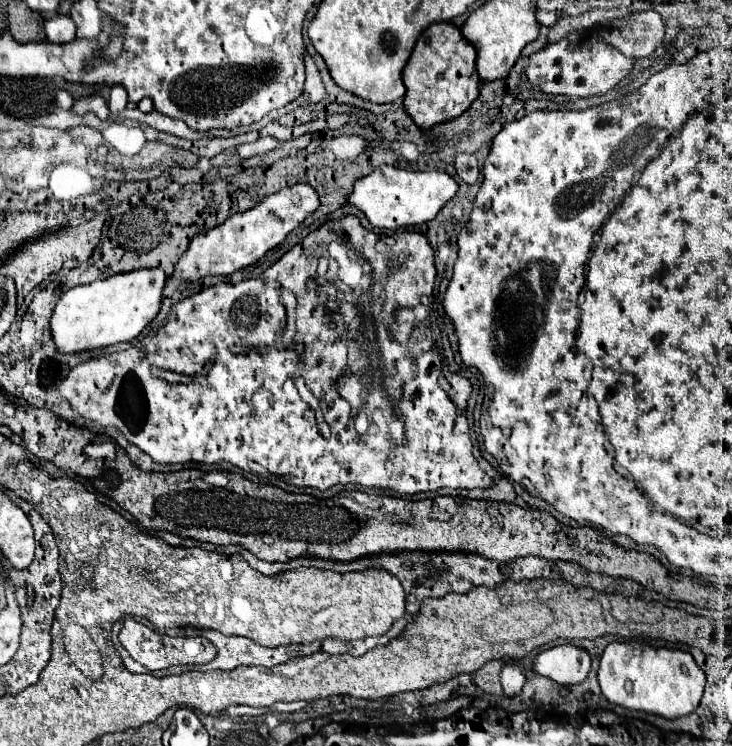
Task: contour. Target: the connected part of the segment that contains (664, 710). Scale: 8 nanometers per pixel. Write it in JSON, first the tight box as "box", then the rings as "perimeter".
{"box":[599,643,705,719],"perimeter":[[[611,643],[599,663],[599,685],[609,703],[629,711],[643,711],[665,719],[679,719],[695,711],[705,689],[705,673],[685,651],[651,647],[649,643]]]}

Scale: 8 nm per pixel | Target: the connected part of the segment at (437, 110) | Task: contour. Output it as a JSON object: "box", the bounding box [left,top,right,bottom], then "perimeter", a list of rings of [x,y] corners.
{"box":[403,23,479,129],"perimeter":[[[437,23],[437,25],[429,27],[421,35],[421,39],[417,41],[413,55],[411,55],[411,59],[403,71],[403,83],[407,87],[405,111],[421,129],[431,129],[439,123],[457,119],[459,115],[463,115],[471,107],[471,103],[479,95],[479,75],[475,71],[475,51],[473,51],[473,47],[469,47],[469,43],[465,43],[461,31],[455,25]]]}

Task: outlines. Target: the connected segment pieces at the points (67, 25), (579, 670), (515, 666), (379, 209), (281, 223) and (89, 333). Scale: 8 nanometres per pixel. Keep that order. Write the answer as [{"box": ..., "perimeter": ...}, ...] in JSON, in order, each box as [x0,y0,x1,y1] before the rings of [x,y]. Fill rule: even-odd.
[{"box":[45,17,75,43],"perimeter":[[[51,17],[45,21],[45,35],[51,43],[71,43],[75,39],[75,27],[71,17]]]},{"box":[535,645,591,685],"perimeter":[[[557,645],[535,657],[535,671],[559,685],[579,685],[587,679],[591,657],[585,649]]]},{"box":[501,663,527,695],"perimeter":[[[507,663],[503,667],[501,683],[503,683],[505,695],[517,695],[521,691],[523,681],[525,681],[525,671],[527,667],[523,663]]]},{"box":[347,165,457,229],"perimeter":[[[381,165],[373,173],[355,181],[347,203],[361,209],[369,223],[379,229],[399,229],[431,221],[441,207],[457,193],[457,181],[445,171],[407,171],[401,167]]]},{"box":[169,185,319,281],"perimeter":[[[293,185],[285,191],[265,197],[257,207],[231,215],[225,223],[199,233],[191,239],[185,255],[175,265],[175,271],[169,279],[177,281],[197,281],[207,275],[233,275],[235,271],[259,261],[269,249],[277,247],[299,223],[303,223],[319,207],[319,197],[309,185]]]},{"box":[51,269,167,355],"perimeter":[[[137,269],[69,289],[51,315],[51,339],[59,355],[75,355],[133,341],[159,313],[167,275],[161,269]]]}]

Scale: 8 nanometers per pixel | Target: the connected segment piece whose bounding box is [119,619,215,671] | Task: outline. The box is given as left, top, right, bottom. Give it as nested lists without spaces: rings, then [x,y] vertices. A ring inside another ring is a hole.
[[[125,619],[123,629],[119,633],[119,643],[127,649],[127,653],[139,661],[141,665],[145,665],[149,671],[157,671],[157,669],[169,669],[175,665],[201,665],[201,663],[209,663],[215,657],[213,645],[207,639],[201,637],[169,637],[165,633],[157,633],[153,629],[149,629],[147,625],[135,621],[135,619]]]

